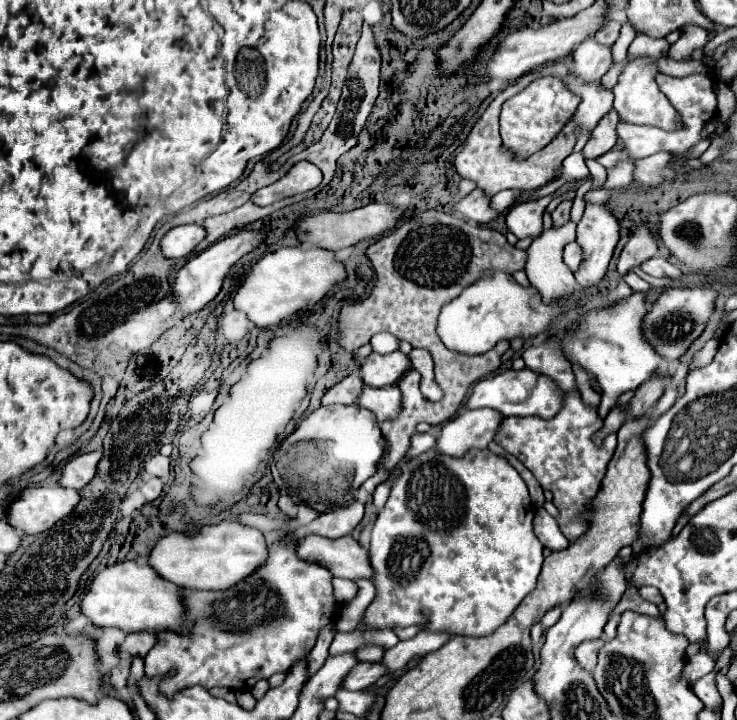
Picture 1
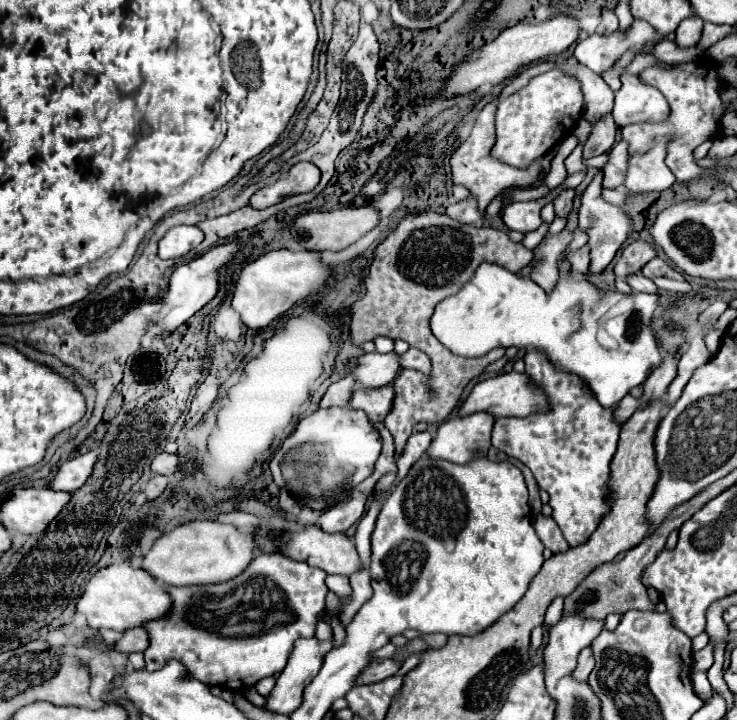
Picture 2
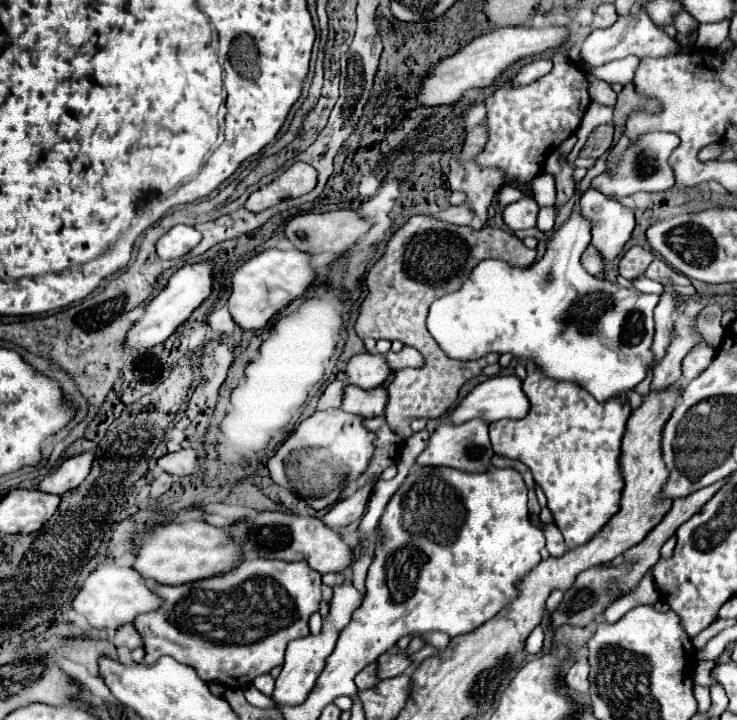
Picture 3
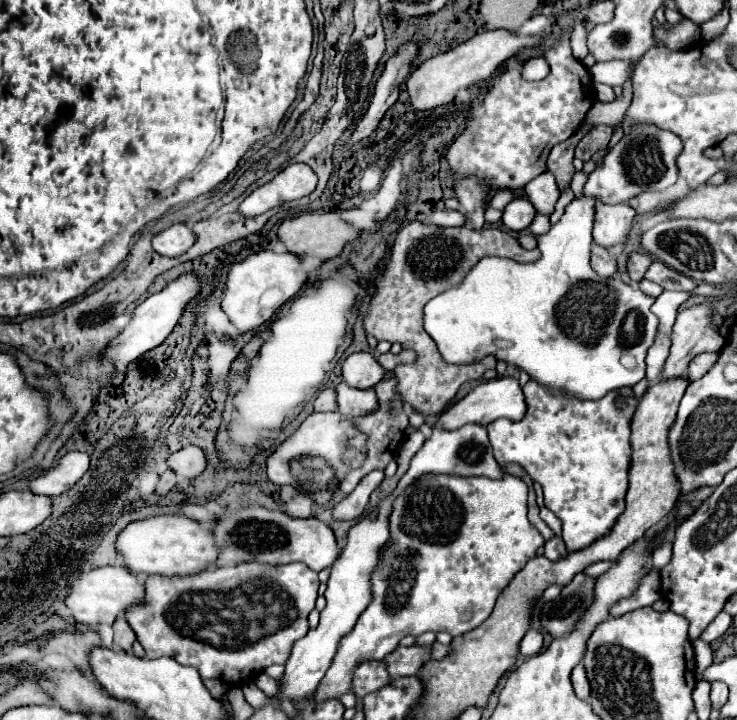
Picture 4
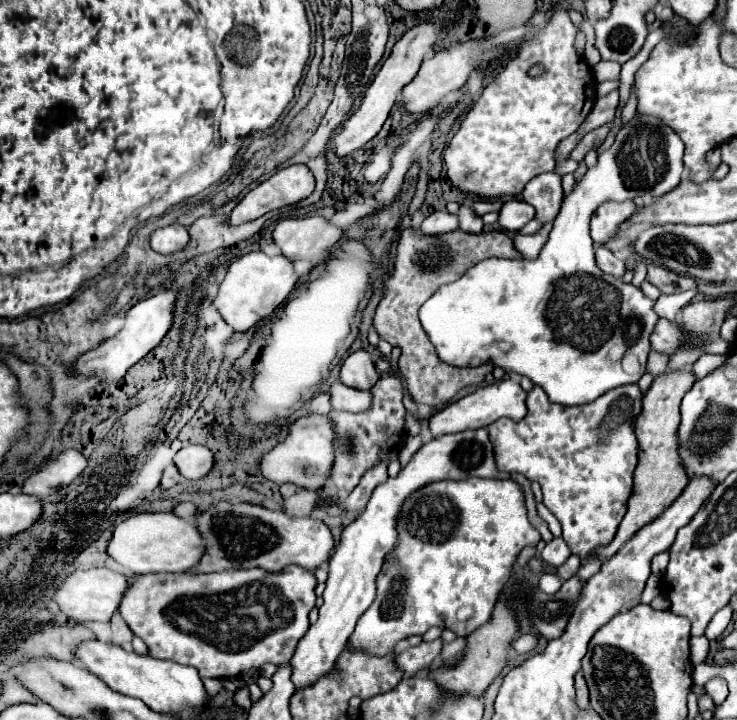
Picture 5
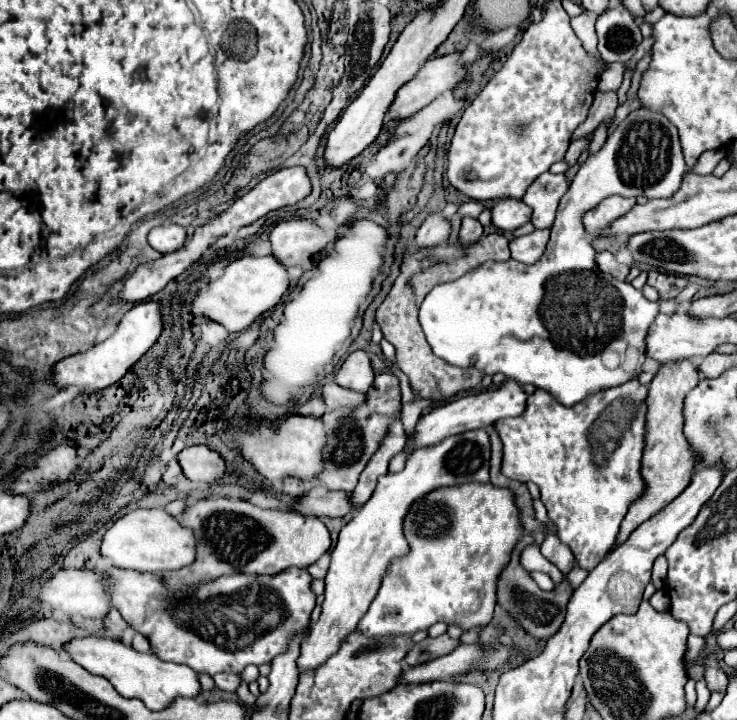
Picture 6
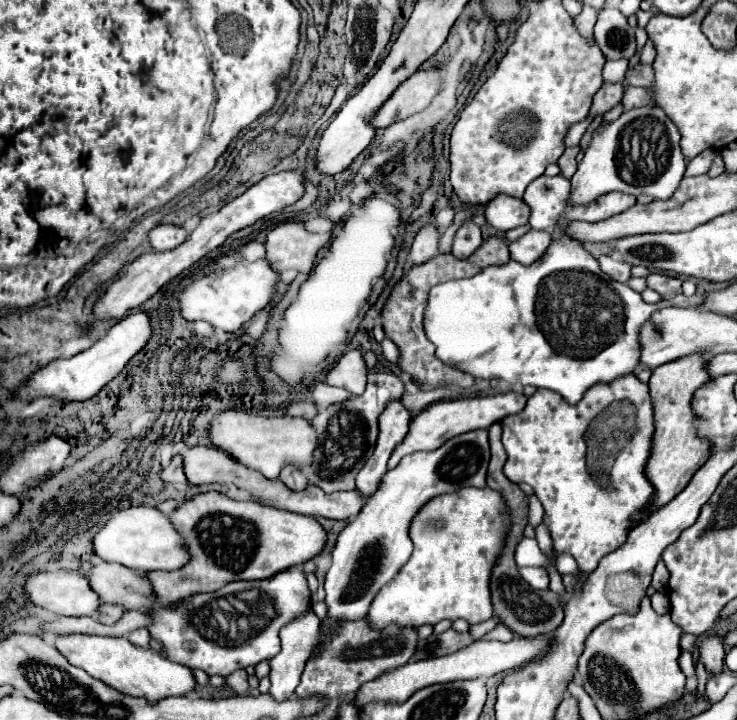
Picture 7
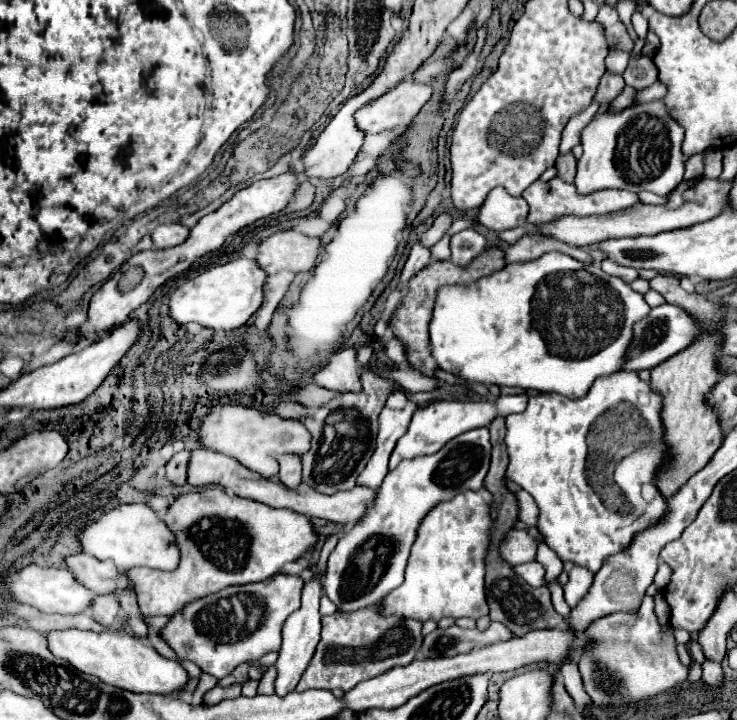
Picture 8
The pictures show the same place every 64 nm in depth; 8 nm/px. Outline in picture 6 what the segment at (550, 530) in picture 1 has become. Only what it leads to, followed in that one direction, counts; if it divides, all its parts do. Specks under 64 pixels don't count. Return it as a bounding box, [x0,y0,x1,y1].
[540,534,574,574]

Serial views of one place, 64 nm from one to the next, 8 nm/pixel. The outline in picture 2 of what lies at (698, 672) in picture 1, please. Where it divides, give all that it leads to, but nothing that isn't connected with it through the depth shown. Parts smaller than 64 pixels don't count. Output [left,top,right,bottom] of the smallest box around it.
[692,644,714,672]

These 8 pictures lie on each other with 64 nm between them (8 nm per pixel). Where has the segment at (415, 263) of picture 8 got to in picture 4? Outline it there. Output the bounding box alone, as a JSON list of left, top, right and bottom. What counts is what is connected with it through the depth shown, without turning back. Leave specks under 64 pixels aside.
[430,210,466,226]

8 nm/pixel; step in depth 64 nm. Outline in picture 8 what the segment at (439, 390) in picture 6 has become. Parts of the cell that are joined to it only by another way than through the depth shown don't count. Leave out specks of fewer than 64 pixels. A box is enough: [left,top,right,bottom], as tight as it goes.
[388,248,506,376]

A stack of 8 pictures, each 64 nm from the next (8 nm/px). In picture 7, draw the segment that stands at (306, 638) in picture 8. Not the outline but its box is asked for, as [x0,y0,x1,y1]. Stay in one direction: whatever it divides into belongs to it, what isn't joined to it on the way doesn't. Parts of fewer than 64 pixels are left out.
[270,610,318,702]

